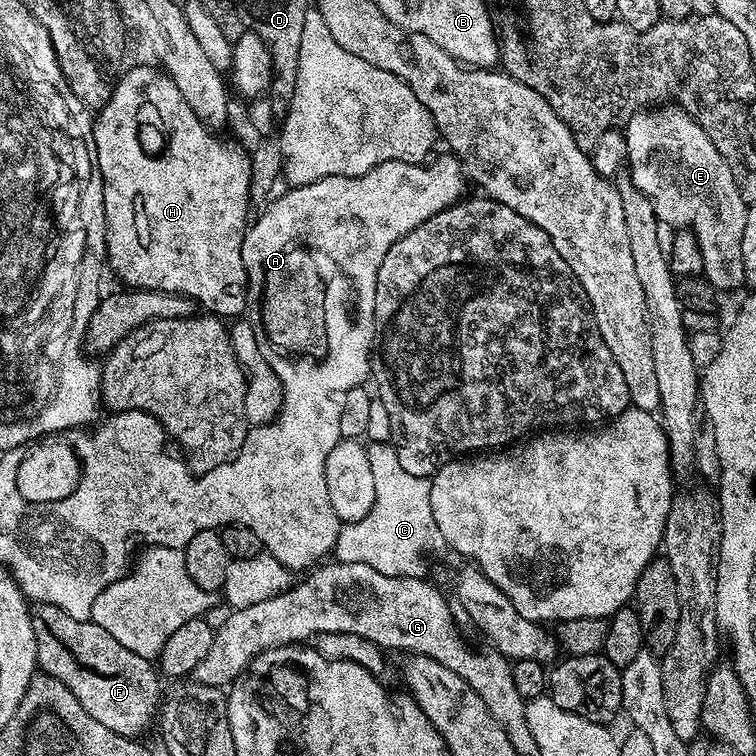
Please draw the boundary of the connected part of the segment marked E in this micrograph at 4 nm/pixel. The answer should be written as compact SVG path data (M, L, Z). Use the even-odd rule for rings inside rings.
M668 102L636 112L622 131L628 151L627 175L650 198L657 220L673 230L693 232L698 238L698 250L702 250L702 275L721 293L741 287L742 234L746 231L748 205L738 194L726 158L718 154L706 130L698 126L690 112Z

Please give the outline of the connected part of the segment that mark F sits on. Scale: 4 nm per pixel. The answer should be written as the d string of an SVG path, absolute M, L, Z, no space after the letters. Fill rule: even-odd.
M33 603L30 611L39 671L58 678L58 682L66 682L78 702L86 706L86 714L102 722L106 730L133 738L143 737L148 723L157 719L162 704L162 676L157 665L134 654L134 650L126 650L118 638L106 634L102 626L91 620L70 618L66 610L53 604Z

